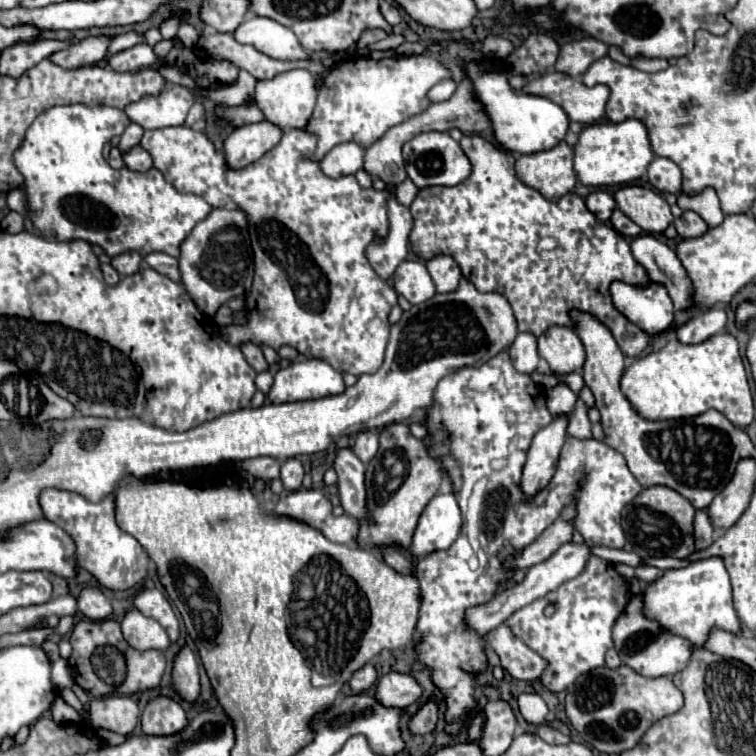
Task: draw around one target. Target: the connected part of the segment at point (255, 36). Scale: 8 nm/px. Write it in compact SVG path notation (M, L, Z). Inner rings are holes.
M249 17L245 19L233 33L233 37L239 43L253 45L261 53L273 57L273 59L307 59L305 49L299 45L295 33L281 23L267 19L267 17Z

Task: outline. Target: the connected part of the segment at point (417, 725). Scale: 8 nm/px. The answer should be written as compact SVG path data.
M429 701L427 705L423 705L423 709L411 719L411 731L413 733L419 733L419 735L425 735L425 733L431 733L437 725L437 705L433 701Z

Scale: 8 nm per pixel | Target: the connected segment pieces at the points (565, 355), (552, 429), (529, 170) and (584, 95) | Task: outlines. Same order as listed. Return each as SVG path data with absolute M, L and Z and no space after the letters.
M551 327L539 337L539 355L549 363L557 375L567 375L581 369L585 363L585 349L573 327Z
M559 415L533 437L531 449L527 453L527 463L523 467L523 493L535 495L551 481L557 469L559 451L567 439L567 423L569 419L565 415Z
M561 141L547 151L521 155L515 163L515 171L525 185L539 189L543 197L551 197L551 201L569 193L577 183L573 171L573 147L567 141Z
M547 71L539 77L533 77L523 91L555 101L571 121L577 121L581 125L593 125L603 119L605 103L609 99L607 85L599 83L587 87L581 79L559 71Z

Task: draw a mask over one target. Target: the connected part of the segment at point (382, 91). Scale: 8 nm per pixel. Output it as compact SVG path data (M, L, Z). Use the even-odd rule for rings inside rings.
M399 55L381 61L357 57L333 67L323 79L323 85L319 85L315 113L307 123L307 129L319 135L315 157L321 159L337 143L347 141L359 141L367 149L389 127L423 113L431 105L427 101L427 89L443 79L449 79L449 71L433 55Z

